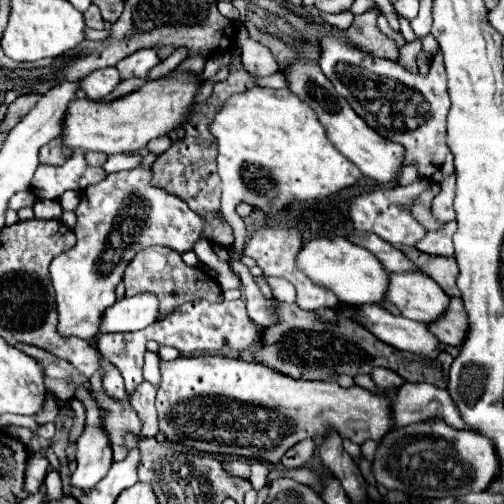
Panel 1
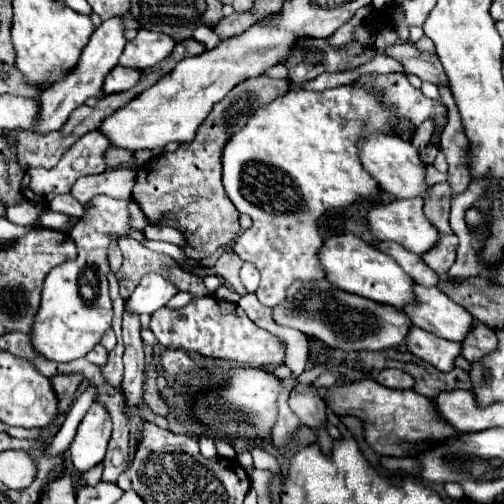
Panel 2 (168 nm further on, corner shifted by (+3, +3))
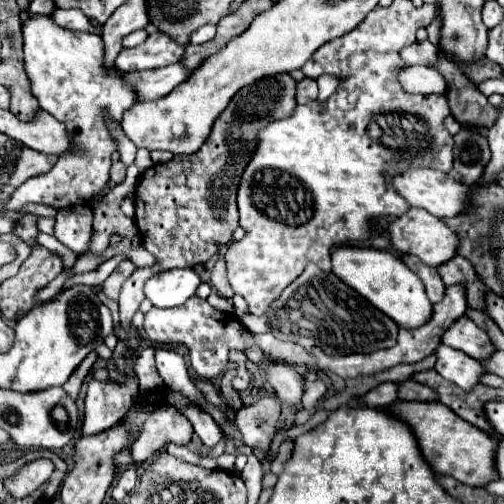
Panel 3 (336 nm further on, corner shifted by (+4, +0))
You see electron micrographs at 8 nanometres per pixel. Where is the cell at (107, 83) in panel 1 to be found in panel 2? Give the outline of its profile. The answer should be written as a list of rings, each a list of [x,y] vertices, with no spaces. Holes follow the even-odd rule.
[[[115,66],[109,76],[105,78],[105,94],[117,94],[131,90],[139,80],[143,72],[139,68],[125,68],[125,66]]]

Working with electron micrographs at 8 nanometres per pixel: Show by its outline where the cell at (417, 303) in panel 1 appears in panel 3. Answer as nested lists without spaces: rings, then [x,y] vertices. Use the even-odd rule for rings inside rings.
[[[458,317],[446,331],[444,337],[440,337],[444,345],[450,345],[454,349],[460,349],[468,353],[474,359],[486,359],[494,353],[494,345],[484,329],[476,327],[476,323],[468,317]]]

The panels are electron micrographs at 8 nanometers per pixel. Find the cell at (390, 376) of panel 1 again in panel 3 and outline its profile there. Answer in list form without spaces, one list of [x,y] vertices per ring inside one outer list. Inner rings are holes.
[[[406,379],[406,381],[398,383],[398,399],[404,399],[404,401],[436,401],[438,395],[430,387],[416,383],[412,379]]]

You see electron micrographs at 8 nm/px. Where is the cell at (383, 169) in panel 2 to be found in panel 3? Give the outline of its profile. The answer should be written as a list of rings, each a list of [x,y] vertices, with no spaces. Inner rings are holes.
[[[410,167],[410,171],[396,173],[392,177],[392,185],[402,195],[410,207],[420,207],[426,209],[428,213],[436,217],[454,217],[464,209],[464,203],[468,199],[468,187],[460,185],[458,181],[450,179],[446,173],[430,169],[430,167]]]

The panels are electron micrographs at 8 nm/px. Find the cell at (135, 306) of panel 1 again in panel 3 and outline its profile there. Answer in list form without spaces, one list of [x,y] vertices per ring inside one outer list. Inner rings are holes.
[[[170,269],[152,275],[144,285],[144,295],[154,307],[176,307],[186,303],[198,289],[200,277],[194,269]]]

